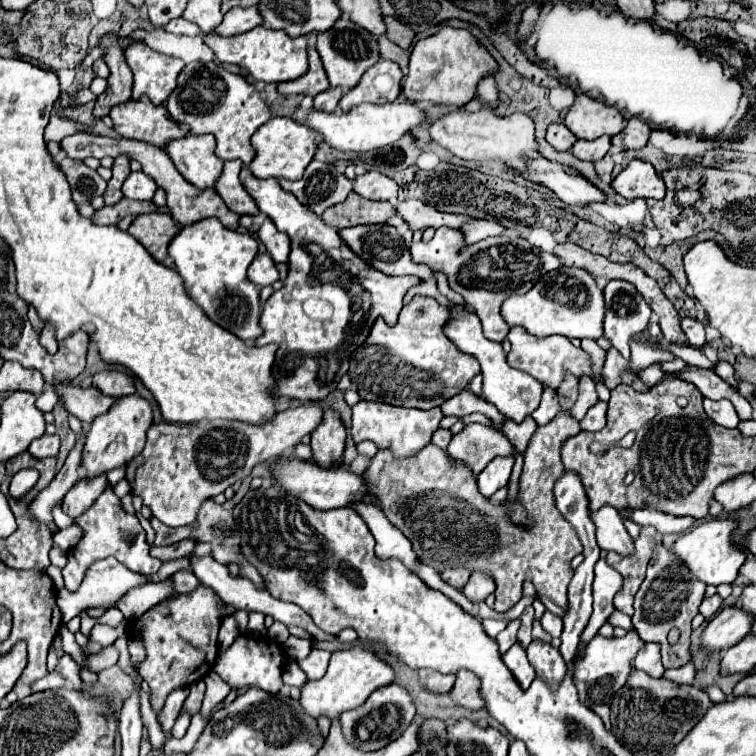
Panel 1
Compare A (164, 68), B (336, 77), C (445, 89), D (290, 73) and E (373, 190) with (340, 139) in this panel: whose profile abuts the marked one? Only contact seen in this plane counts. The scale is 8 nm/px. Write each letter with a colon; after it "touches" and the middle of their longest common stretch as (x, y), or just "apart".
A: apart
B: apart
C: touches (412, 101)
D: apart
E: apart

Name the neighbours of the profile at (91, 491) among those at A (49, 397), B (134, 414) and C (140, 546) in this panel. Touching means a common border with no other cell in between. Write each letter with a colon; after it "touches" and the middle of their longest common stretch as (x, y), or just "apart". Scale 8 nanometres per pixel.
A: apart
B: touches (93, 477)
C: touches (92, 504)

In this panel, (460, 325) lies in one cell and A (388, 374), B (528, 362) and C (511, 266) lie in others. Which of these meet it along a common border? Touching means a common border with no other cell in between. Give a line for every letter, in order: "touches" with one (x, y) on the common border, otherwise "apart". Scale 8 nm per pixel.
A: touches (455, 343)
B: touches (524, 372)
C: touches (481, 324)

